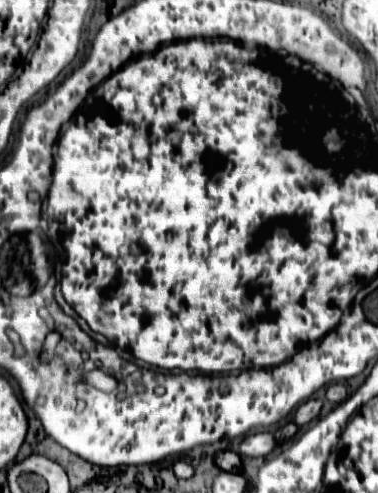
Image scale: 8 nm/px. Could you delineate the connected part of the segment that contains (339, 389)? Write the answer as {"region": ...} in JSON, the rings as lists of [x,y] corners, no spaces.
{"region":[[[339,382],[339,384],[331,384],[331,386],[327,388],[327,400],[329,400],[329,402],[333,402],[333,404],[341,404],[345,398],[347,398],[347,388],[345,388],[343,382]]]}

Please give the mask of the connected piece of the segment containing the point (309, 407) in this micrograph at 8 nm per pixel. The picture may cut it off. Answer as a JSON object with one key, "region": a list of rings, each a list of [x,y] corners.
{"region":[[[315,398],[307,400],[305,404],[301,404],[301,406],[297,408],[297,412],[295,412],[295,424],[297,424],[297,426],[309,424],[309,422],[319,414],[319,410],[321,410],[321,400],[315,400]]]}

